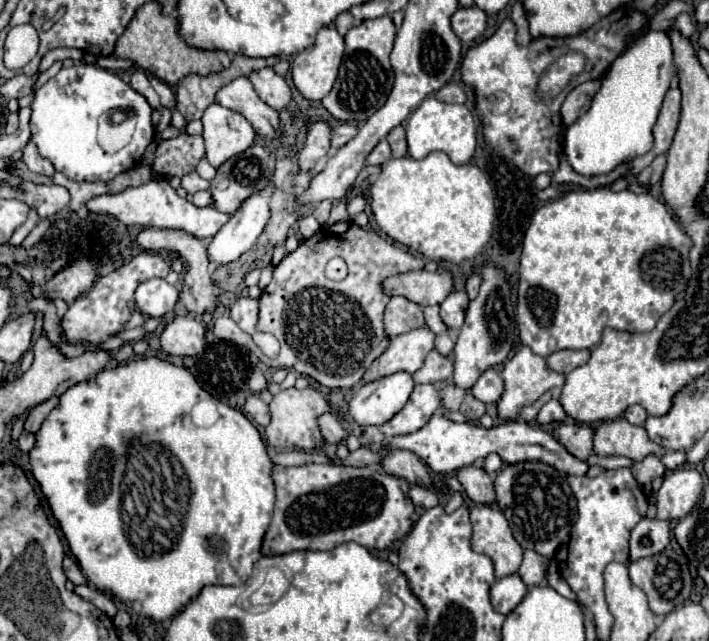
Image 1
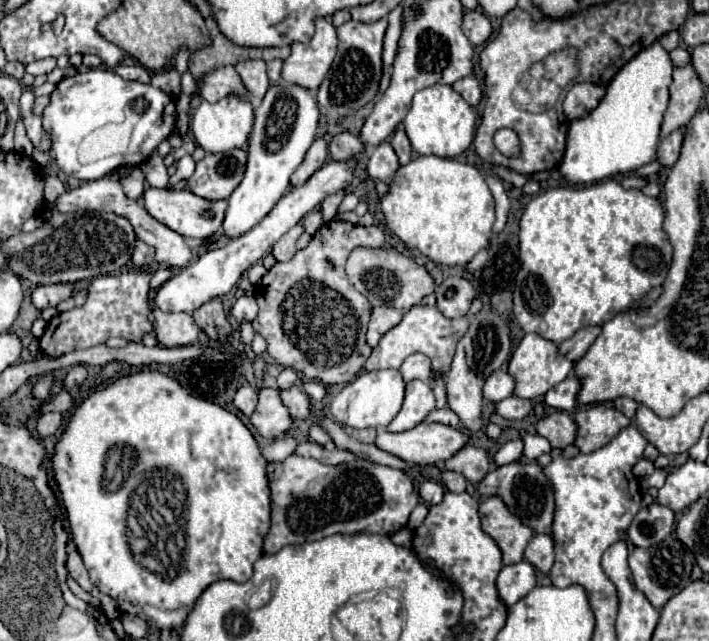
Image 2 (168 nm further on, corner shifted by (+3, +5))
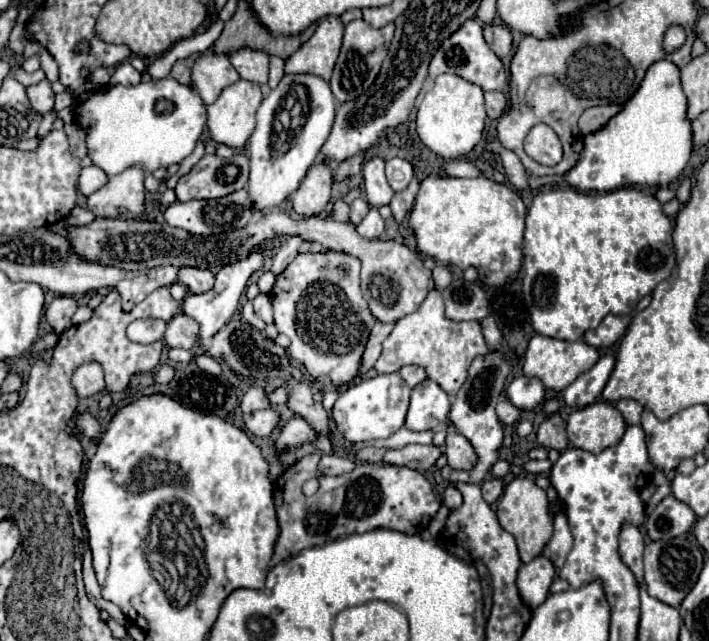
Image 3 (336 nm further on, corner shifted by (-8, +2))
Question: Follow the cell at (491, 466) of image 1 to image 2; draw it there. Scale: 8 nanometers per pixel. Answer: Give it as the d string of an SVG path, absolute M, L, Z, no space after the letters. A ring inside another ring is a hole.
M511 440L507 444L503 444L497 454L495 454L495 464L501 466L501 464L509 464L517 458L521 458L521 452L523 452L523 442L521 440Z

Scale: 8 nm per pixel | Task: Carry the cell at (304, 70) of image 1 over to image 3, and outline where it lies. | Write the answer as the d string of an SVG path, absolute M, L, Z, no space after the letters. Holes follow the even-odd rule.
M326 17L314 31L314 35L286 59L286 73L312 73L322 79L330 79L336 55L342 47L344 23L340 17Z

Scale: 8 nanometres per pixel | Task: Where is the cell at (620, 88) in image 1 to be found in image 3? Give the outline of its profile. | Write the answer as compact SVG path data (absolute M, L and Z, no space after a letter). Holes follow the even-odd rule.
M662 59L654 63L648 69L648 75L644 77L644 83L640 85L640 91L632 95L632 99L624 105L624 109L614 115L600 131L586 135L583 141L583 150L580 153L578 163L564 175L564 179L582 191L596 191L604 193L620 189L620 187L666 187L682 179L682 173L690 161L692 155L692 125L686 119L686 95L680 85L680 69L668 61Z

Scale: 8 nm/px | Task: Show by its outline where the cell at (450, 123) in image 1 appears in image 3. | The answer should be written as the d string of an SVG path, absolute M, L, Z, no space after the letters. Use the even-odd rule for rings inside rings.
M442 73L424 91L422 103L418 107L416 131L430 151L444 159L458 159L460 155L468 155L474 149L474 145L482 139L484 123L486 123L484 91L458 75Z

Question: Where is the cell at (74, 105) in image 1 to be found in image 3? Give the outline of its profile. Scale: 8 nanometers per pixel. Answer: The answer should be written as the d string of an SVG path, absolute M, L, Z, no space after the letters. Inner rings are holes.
M172 77L146 81L138 85L116 85L102 91L94 91L92 97L78 105L78 125L86 131L86 141L90 149L90 159L106 175L118 175L128 167L138 167L146 173L152 173L160 167L170 167L182 163L192 155L196 141L200 139L206 127L206 105L200 93L192 85L182 85Z

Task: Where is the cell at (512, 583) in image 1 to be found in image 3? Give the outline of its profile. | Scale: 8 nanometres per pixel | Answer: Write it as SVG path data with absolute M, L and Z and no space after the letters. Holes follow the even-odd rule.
M538 555L530 563L524 563L518 571L518 587L524 603L536 609L548 597L548 589L554 581L554 565L548 557Z

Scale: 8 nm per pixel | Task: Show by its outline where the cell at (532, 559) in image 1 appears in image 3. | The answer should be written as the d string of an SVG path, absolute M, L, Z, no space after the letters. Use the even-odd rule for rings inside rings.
M558 513L554 517L554 535L552 539L548 541L548 545L544 547L544 553L542 555L548 555L548 559L552 559L554 567L560 569L572 549L572 533L570 533L570 525L568 525L568 519L564 513Z

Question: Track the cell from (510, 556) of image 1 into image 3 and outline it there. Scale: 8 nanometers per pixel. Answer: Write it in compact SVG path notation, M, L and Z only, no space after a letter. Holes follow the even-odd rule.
M520 477L520 479L514 479L506 485L504 489L504 495L498 499L498 509L496 509L496 515L498 515L498 521L500 525L514 535L516 543L518 543L518 551L520 551L520 559L522 563L530 563L534 557L538 557L544 549L544 545L550 541L552 537L552 523L554 523L554 517L550 513L550 507L548 507L548 497L546 497L546 491L542 487L536 485L534 477Z

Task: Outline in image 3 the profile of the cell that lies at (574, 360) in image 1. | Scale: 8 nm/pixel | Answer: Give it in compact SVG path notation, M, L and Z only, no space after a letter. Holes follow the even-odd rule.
M606 315L602 319L602 323L596 327L596 329L588 329L584 333L584 341L592 347L598 347L598 349L608 349L612 347L614 343L618 343L618 339L624 335L626 327L630 325L630 315Z

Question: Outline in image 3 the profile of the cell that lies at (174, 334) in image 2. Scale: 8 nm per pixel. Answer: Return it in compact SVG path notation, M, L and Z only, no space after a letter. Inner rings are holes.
M184 313L174 315L166 325L164 341L168 347L192 349L198 343L198 323Z

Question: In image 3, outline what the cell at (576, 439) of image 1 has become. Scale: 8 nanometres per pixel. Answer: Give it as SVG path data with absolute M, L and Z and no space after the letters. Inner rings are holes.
M556 413L546 417L536 429L536 443L544 449L564 451L568 447L568 439L564 435L564 419Z

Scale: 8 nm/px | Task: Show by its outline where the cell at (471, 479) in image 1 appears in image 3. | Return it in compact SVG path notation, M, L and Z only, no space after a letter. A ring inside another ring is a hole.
M450 431L446 437L446 457L452 469L470 471L476 465L474 447L468 443L468 439L464 439L462 435L456 435L456 431Z

